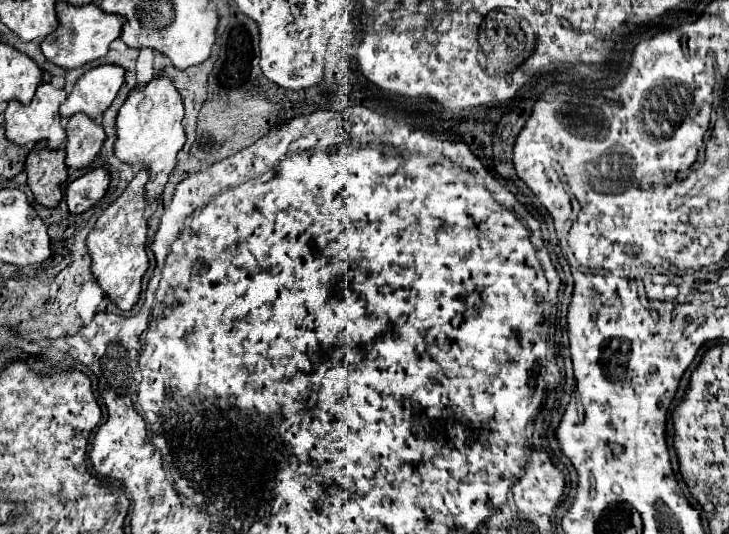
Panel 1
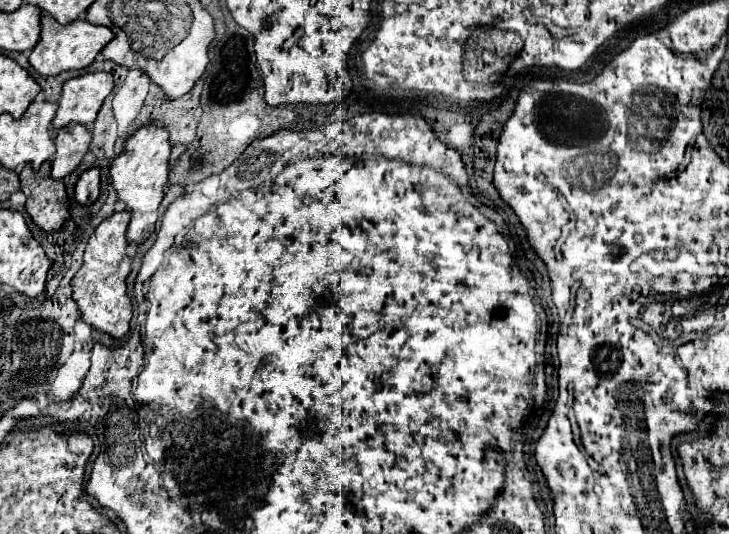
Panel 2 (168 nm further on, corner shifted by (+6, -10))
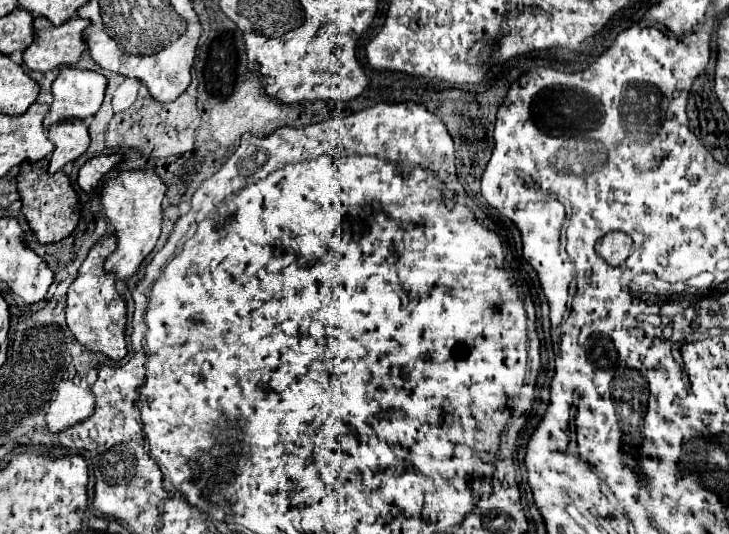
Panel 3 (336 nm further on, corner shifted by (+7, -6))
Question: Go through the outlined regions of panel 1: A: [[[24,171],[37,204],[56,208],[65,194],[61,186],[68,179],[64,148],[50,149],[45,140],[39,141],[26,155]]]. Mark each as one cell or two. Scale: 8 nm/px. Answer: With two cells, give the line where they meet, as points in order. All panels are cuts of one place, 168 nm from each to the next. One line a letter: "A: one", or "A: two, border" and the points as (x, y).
A: one

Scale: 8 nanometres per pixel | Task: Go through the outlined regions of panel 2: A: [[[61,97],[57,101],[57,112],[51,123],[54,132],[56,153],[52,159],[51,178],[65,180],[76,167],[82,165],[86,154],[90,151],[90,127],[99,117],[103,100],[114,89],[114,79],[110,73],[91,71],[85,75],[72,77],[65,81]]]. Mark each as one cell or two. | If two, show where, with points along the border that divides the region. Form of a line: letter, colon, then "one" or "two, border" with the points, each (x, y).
A: two, border (88, 126), (79, 122), (71, 122), (54, 132)

